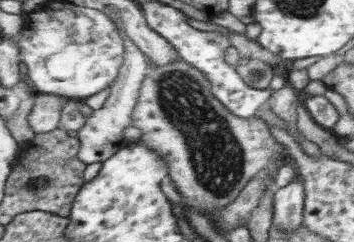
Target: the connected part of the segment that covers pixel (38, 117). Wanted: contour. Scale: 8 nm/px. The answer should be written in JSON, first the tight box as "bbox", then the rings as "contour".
{"bbox":[28,93,65,134],"contour":[[[37,93],[36,105],[28,118],[35,134],[54,132],[62,128],[65,99],[63,96]]]}

